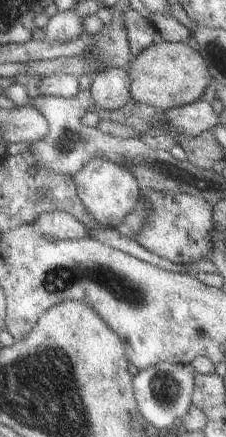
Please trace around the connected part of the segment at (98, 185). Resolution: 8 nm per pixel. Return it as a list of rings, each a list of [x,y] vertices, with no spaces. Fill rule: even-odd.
[[[91,157],[89,161],[85,161],[85,165],[73,175],[72,181],[86,213],[97,223],[105,225],[105,228],[115,227],[117,221],[121,221],[121,217],[125,217],[125,213],[133,209],[139,197],[140,190],[135,177],[121,165],[115,165],[101,157]]]

